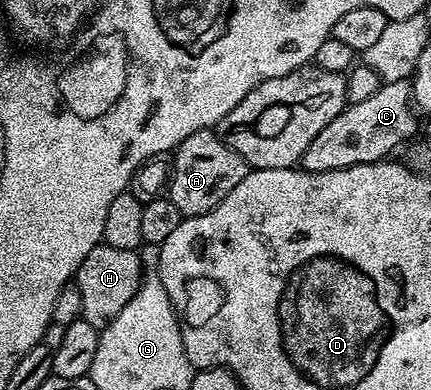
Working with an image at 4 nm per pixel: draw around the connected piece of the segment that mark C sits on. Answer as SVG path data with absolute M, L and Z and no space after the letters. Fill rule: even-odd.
M408 80L381 83L378 94L366 98L366 102L348 104L338 114L338 118L330 122L330 126L322 126L322 130L318 130L314 142L306 146L306 154L302 154L299 167L305 172L342 170L346 166L373 164L391 157L392 151L403 140L415 134L415 115L412 85Z

